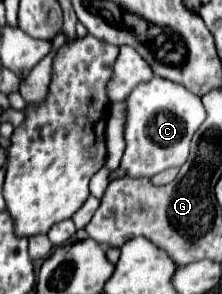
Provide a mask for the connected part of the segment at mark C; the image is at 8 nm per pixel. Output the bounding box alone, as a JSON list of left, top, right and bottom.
[120,76,206,178]

